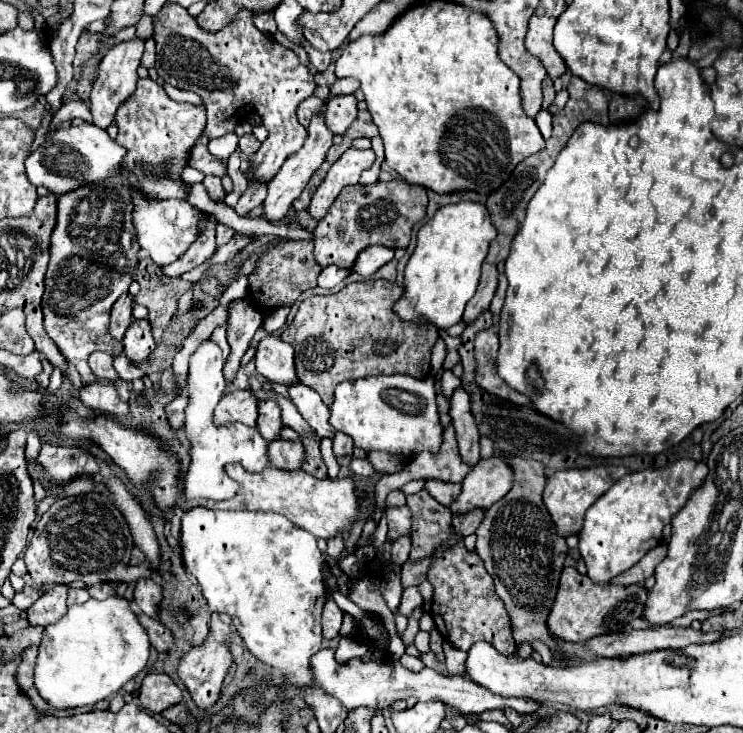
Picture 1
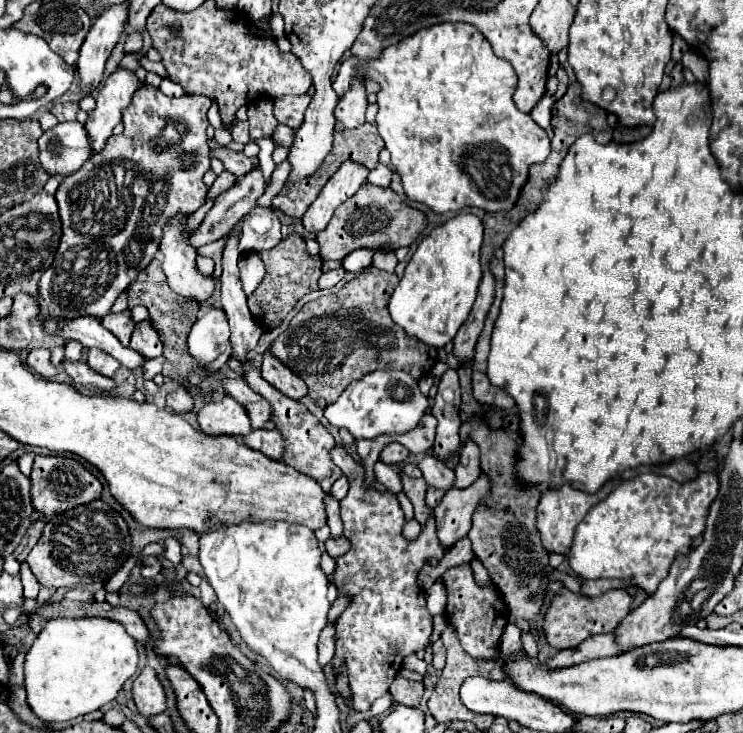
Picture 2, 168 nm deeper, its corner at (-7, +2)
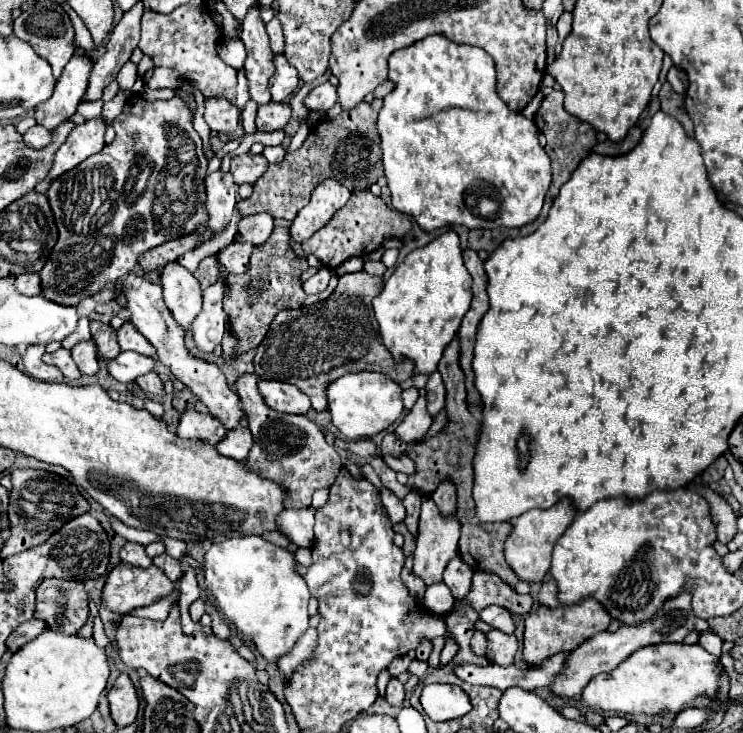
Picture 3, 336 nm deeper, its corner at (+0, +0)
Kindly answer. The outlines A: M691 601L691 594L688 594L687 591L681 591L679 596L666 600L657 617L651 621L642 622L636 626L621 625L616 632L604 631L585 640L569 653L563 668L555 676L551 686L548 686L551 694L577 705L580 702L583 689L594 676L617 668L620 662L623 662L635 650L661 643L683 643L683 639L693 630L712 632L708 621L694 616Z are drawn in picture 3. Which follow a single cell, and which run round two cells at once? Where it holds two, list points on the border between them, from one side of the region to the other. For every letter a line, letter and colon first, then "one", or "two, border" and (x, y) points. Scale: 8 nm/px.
A: one

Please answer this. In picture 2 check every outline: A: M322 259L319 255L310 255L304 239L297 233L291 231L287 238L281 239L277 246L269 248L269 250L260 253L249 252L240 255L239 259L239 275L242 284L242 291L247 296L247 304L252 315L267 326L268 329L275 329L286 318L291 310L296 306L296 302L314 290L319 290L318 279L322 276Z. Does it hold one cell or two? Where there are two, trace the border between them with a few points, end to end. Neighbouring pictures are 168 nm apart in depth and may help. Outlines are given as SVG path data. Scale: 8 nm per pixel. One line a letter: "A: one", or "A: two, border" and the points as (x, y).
A: two, border (259, 253), (259, 258), (264, 267), (264, 275), (247, 297)

